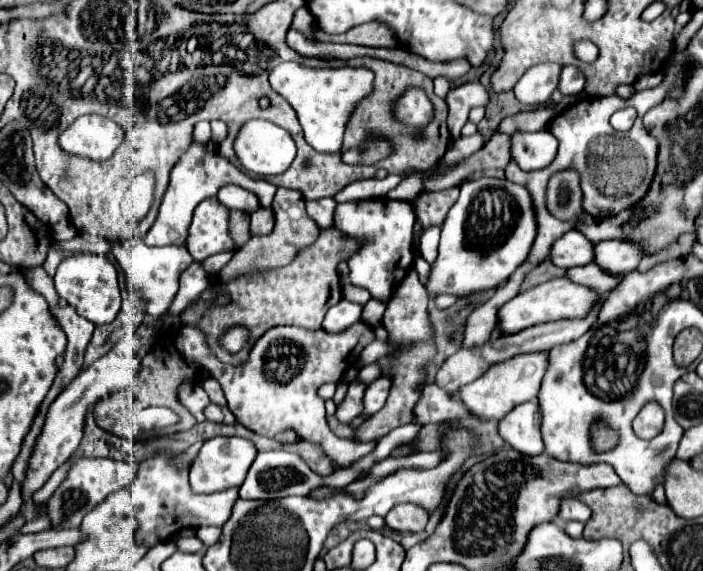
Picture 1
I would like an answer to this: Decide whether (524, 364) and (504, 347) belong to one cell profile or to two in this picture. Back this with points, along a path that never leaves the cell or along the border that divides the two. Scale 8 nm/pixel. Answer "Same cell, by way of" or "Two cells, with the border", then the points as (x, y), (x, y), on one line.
Two cells, with the border (466, 386), (472, 383), (472, 381), (477, 381), (496, 363), (507, 361), (524, 353), (541, 352), (541, 350), (549, 352)

